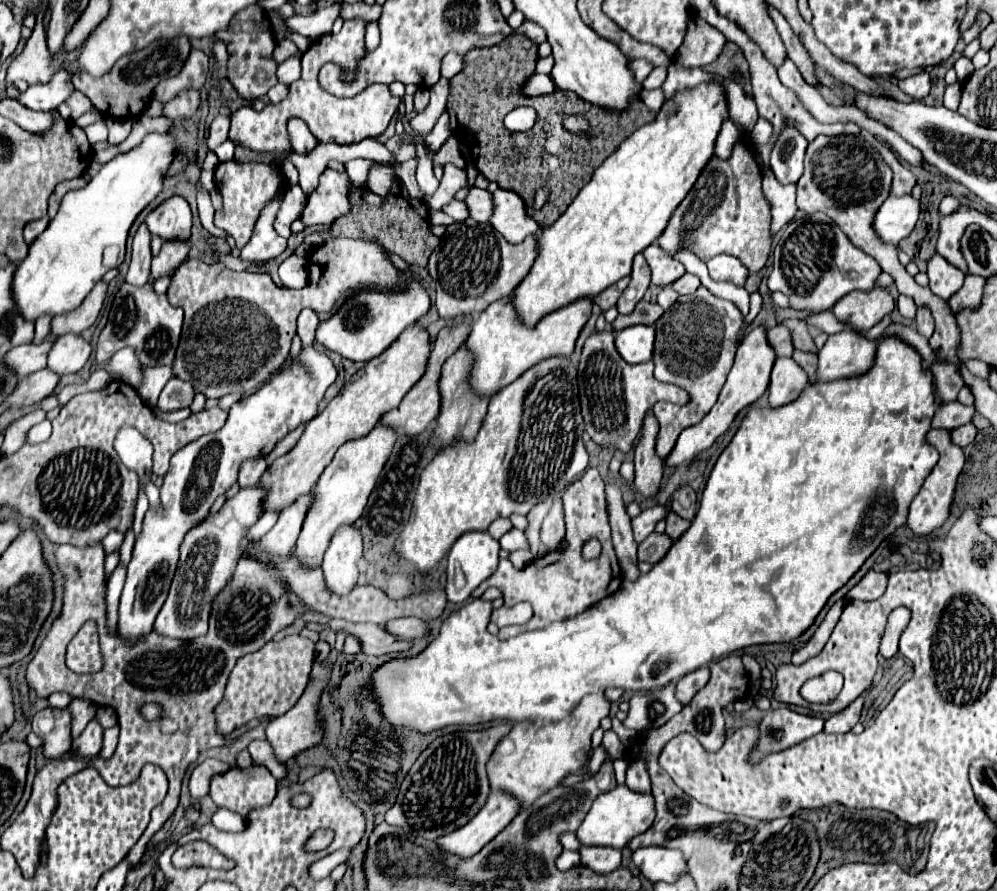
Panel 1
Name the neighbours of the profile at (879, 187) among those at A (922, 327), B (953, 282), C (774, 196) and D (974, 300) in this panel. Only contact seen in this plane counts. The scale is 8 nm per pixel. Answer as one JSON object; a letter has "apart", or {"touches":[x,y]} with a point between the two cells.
{"A":{"touches":[932,317]},"B":{"touches":[936,295]},"C":{"touches":[795,197]},"D":{"touches":[950,308]}}

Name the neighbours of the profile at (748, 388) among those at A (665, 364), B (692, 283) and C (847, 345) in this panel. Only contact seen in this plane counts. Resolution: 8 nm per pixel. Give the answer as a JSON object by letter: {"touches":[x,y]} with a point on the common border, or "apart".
{"A":{"touches":[710,408]},"B":"apart","C":"apart"}

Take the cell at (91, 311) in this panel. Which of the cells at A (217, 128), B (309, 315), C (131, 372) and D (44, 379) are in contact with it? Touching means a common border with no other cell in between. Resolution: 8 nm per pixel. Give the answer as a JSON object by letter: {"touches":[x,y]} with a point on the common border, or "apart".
{"A":"apart","B":"apart","C":"apart","D":"apart"}

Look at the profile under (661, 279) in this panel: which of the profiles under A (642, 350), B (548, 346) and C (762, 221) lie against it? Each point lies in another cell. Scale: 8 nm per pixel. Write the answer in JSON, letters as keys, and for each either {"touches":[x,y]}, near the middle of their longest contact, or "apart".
{"A":"apart","B":"apart","C":{"touches":[664,250]}}

